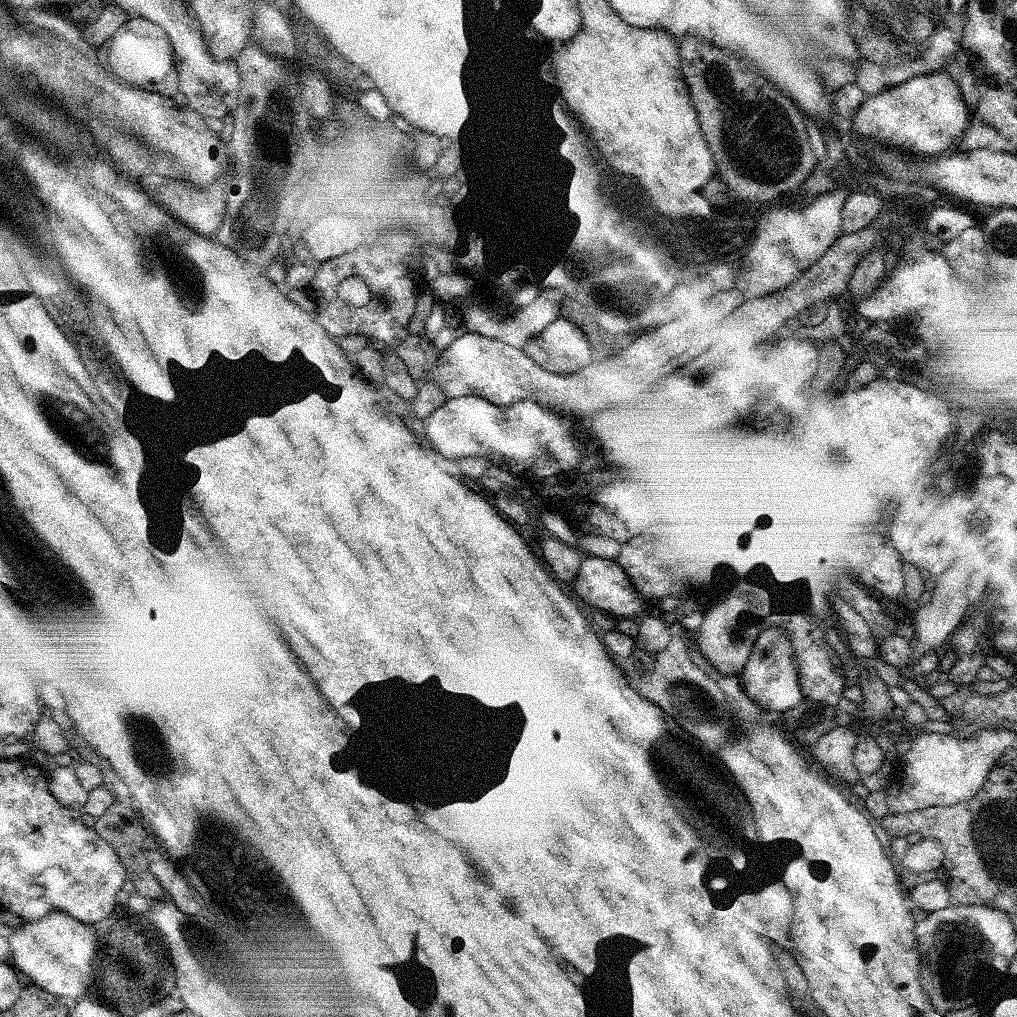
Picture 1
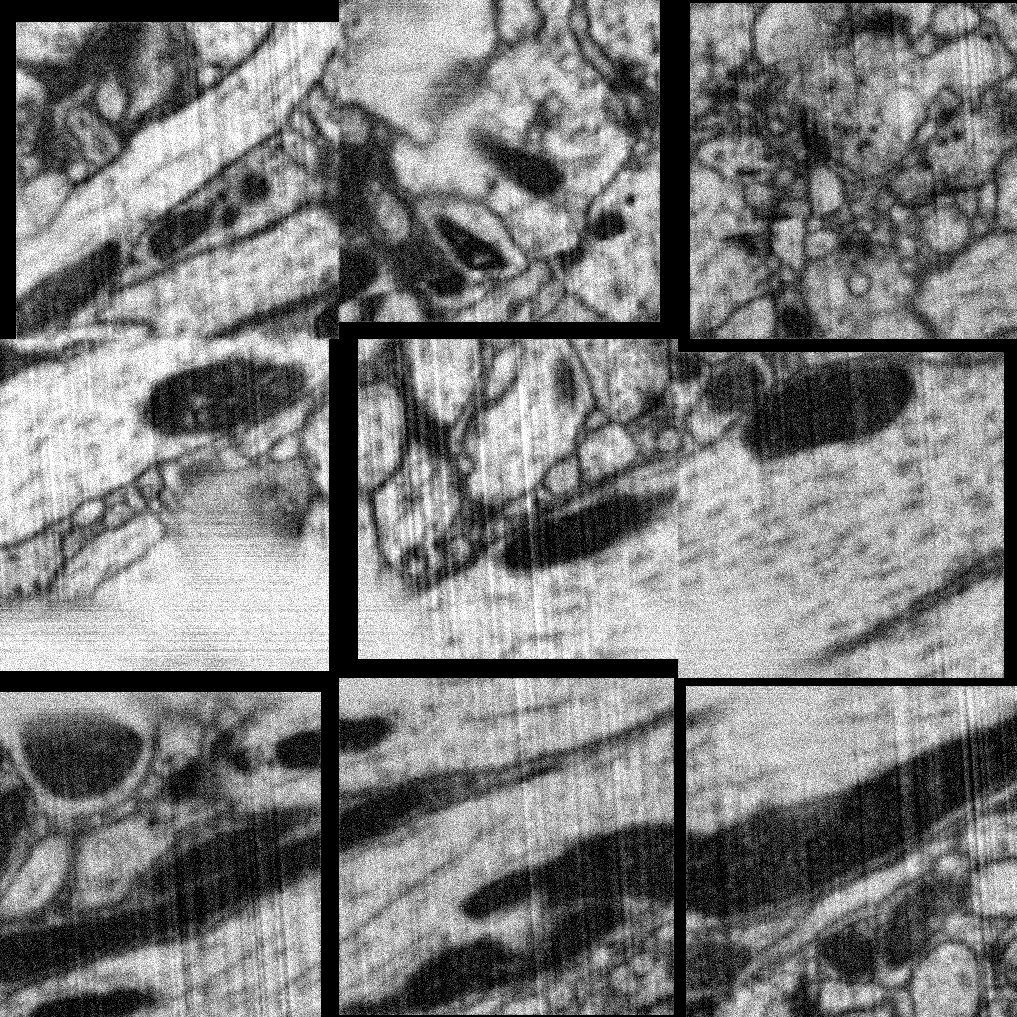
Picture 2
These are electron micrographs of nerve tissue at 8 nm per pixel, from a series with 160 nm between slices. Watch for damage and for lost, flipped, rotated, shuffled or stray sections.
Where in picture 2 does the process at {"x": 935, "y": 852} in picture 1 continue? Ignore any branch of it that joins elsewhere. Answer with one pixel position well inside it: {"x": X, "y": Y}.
{"x": 944, "y": 229}

